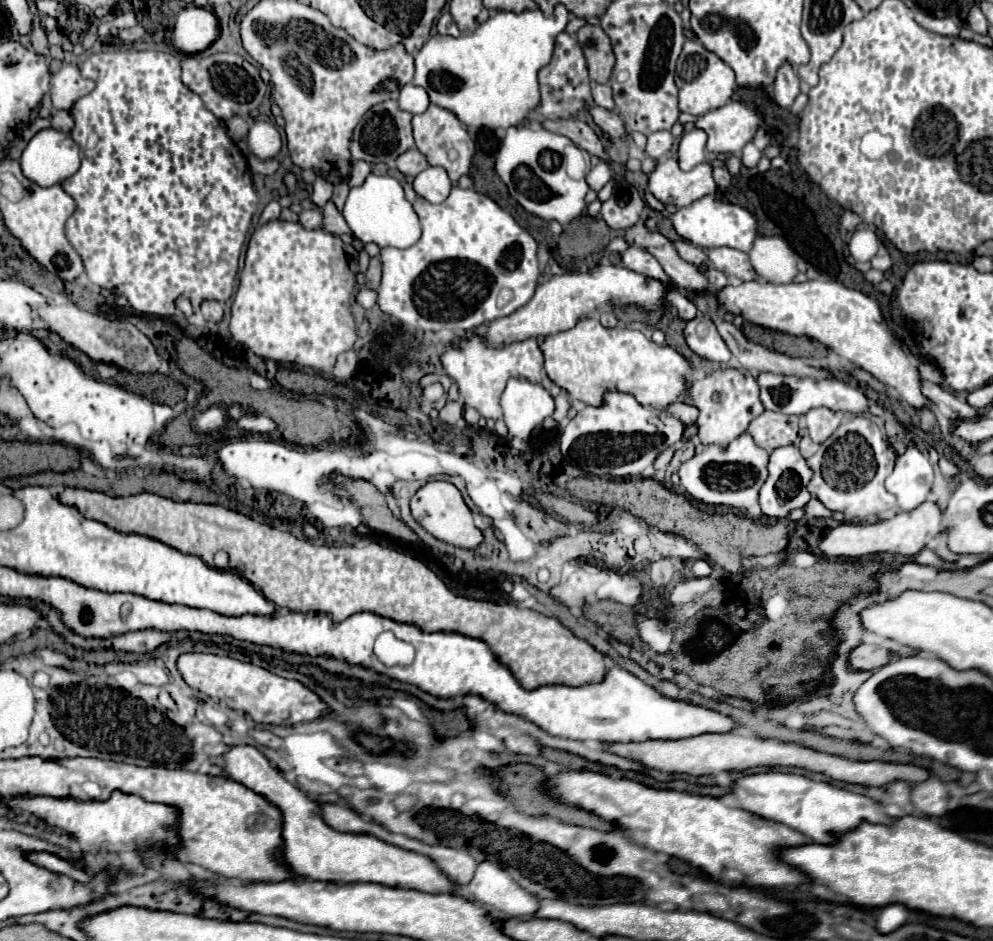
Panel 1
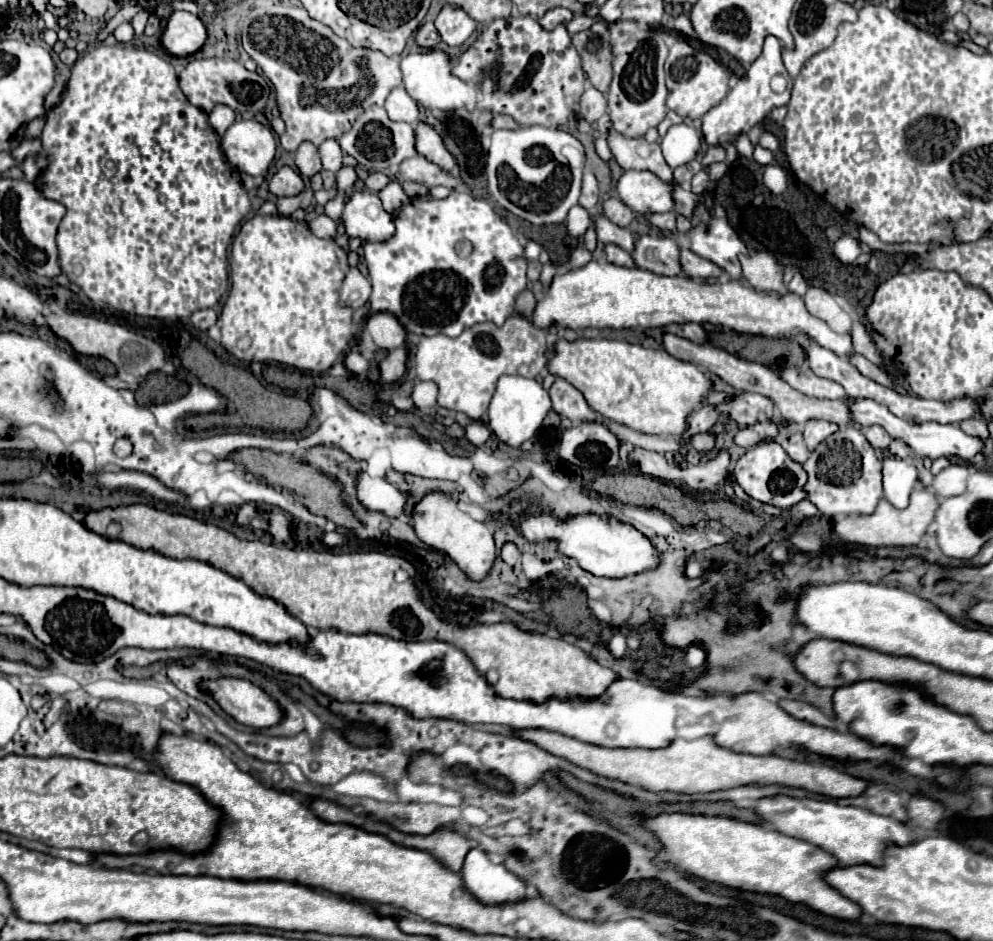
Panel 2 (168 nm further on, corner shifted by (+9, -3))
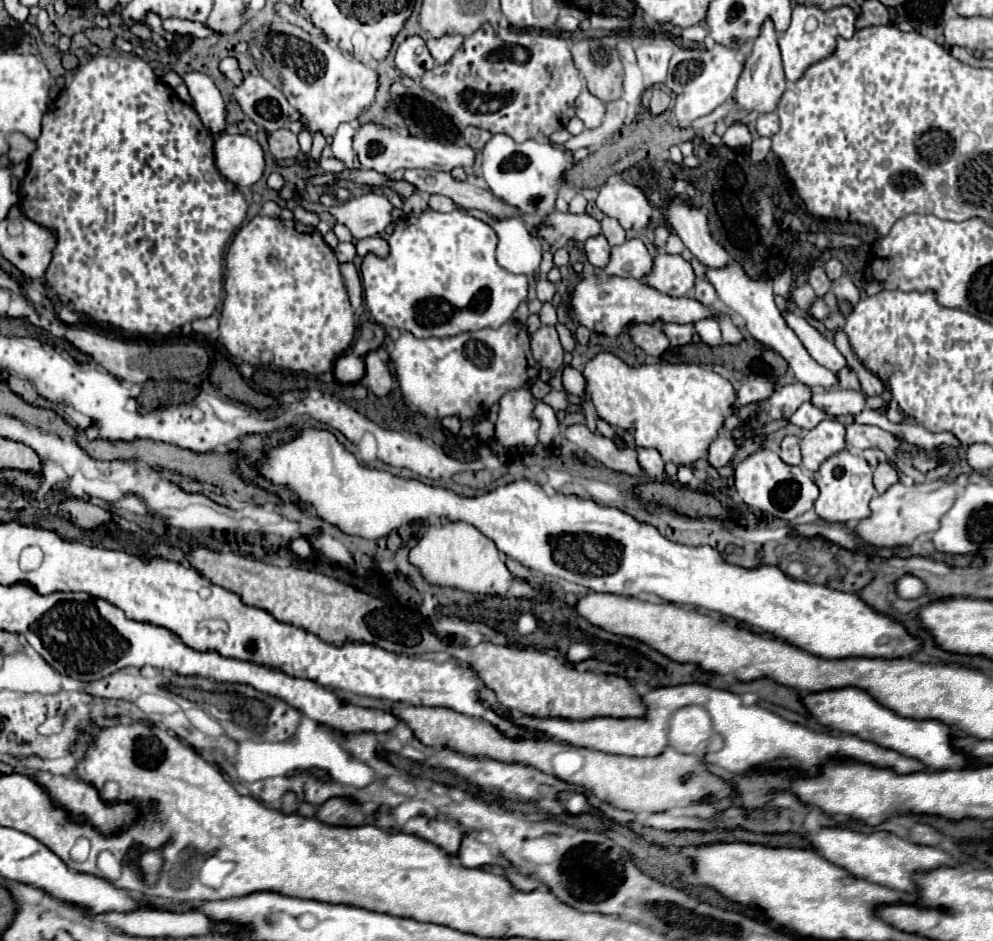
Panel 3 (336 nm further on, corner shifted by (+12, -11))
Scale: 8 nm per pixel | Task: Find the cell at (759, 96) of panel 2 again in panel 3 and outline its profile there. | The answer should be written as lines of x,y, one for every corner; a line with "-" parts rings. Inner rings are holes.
765,21
761,35
755,39
753,49
749,57
745,59
743,73
737,81
735,89
735,105
739,111
751,111
751,113
771,113
777,109
781,97
785,93
785,75
783,75
783,65
781,65
781,55
777,47
777,33
773,29
771,21

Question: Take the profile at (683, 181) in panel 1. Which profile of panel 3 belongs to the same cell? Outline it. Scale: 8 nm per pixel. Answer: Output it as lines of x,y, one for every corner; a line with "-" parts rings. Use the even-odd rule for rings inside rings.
607,183
603,185
597,207
609,215
615,217
625,229
643,229
651,221
651,215
655,213
655,207
647,199
645,191
639,189
633,183

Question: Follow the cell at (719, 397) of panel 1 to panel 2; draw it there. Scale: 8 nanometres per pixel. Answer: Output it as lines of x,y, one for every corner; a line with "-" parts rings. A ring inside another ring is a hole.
760,393
736,395
730,403
722,403
722,413
734,419
740,427
750,427
760,421
768,421
774,415
774,401

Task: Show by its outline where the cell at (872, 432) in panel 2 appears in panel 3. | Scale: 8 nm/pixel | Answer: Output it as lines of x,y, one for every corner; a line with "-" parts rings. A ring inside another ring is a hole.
867,449
867,451
863,451
863,457
867,459
867,463
875,469
881,461
887,461
887,455
883,453
883,451
879,451
879,449

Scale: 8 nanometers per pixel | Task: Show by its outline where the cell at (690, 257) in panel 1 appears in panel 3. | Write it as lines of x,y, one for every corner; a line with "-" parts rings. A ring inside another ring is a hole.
629,239
623,245
611,249
611,261
603,269
605,275
645,279
651,273
653,255
647,251
641,239

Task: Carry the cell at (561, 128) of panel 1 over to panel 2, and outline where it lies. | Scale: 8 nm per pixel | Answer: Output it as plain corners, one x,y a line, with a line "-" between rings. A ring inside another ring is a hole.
494,115
492,121
490,121
490,125
492,125
494,129
516,129
514,119
510,119
508,115

